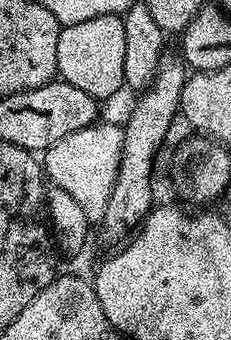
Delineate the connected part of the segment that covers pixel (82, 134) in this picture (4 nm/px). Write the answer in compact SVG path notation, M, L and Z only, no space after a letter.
M78 129L78 133L70 133L70 137L62 137L62 141L58 141L43 152L42 166L49 184L58 189L66 189L66 193L70 193L70 197L74 197L74 201L78 201L78 205L82 205L82 213L86 213L89 217L99 217L106 213L106 205L110 201L110 193L112 192L108 159L115 160L119 156L122 139L119 134L92 134L89 129Z

